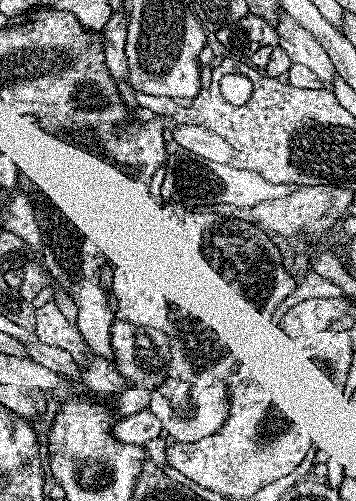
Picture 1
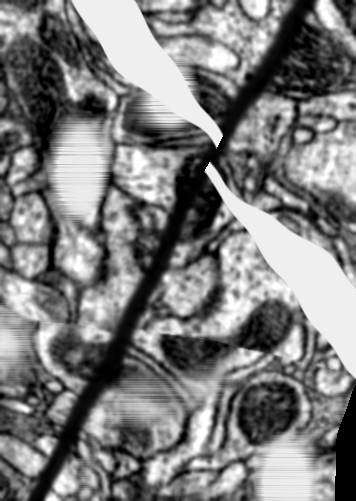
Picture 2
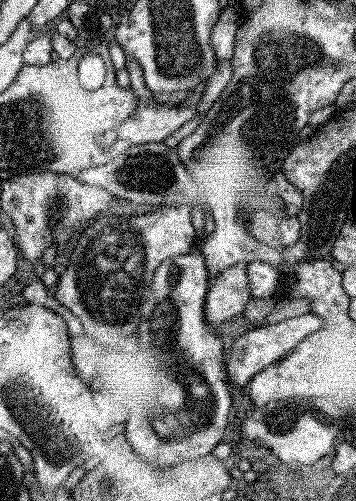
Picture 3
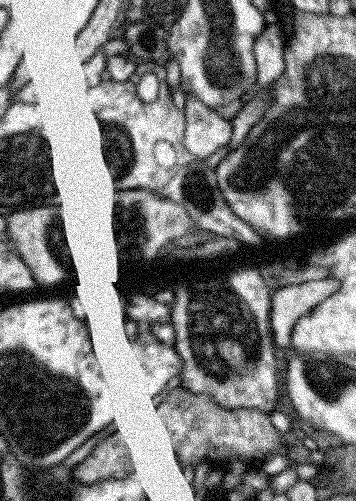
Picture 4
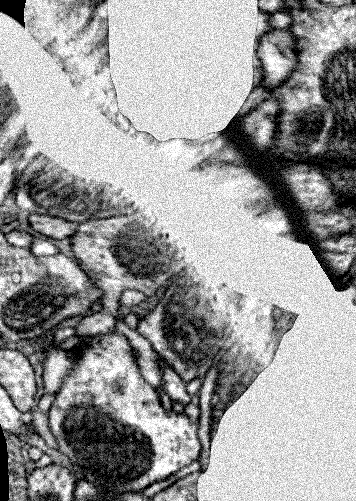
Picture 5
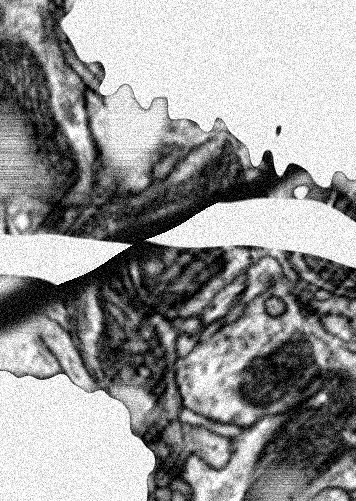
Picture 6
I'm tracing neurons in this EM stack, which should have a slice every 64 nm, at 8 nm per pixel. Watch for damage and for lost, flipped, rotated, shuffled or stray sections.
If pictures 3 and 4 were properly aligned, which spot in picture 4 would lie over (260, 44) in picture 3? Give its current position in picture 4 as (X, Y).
(313, 69)

